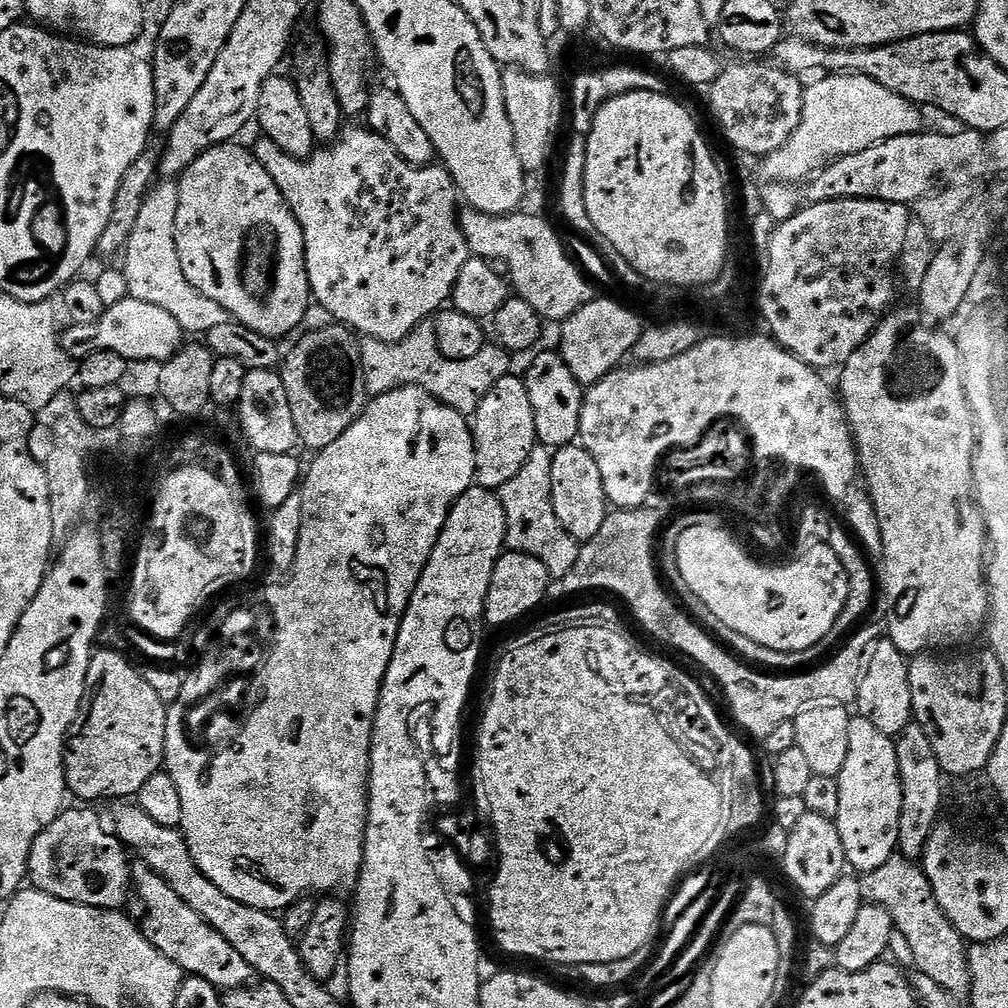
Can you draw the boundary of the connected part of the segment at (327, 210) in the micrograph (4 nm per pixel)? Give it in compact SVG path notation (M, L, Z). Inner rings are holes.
M367 126L345 127L335 140L327 146L317 147L316 151L304 160L286 154L286 150L282 150L282 146L278 146L273 140L267 138L260 138L260 141L254 145L254 151L258 162L262 162L266 174L270 174L270 178L274 178L274 186L278 186L278 190L282 190L282 198L286 198L294 218L298 218L298 226L302 226L302 238L306 246L306 274L312 287L312 298L317 305L320 303L332 315L329 317L333 321L347 324L353 332L361 337L393 344L410 335L418 325L435 317L436 313L451 301L454 282L458 282L458 274L462 274L462 268L470 259L470 253L466 234L462 234L458 203L456 204L458 189L447 168L443 166L427 168L410 166L410 162L406 162L406 158L401 158L398 150L394 150L394 146L390 146L390 142L386 138L382 138Z

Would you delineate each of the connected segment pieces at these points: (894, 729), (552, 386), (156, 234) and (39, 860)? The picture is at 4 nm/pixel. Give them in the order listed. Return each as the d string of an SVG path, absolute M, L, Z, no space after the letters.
M887 638L876 641L870 649L870 655L862 668L860 685L856 691L854 701L855 711L866 722L878 726L882 734L897 737L908 724L913 723L912 699L910 698L910 678L908 677L909 661L904 653L894 646L894 642Z
M559 351L539 352L531 357L532 365L529 366L528 376L525 375L523 381L530 394L530 406L534 406L536 439L547 448L555 450L566 447L579 437L585 389L574 378L574 374L570 374L570 366L566 366Z
M176 182L162 183L166 184L157 183L146 196L138 213L138 222L122 252L122 271L126 274L128 294L133 300L150 302L150 306L166 310L166 314L172 315L186 334L207 334L214 330L214 326L222 326L230 317L222 306L218 306L218 302L214 302L214 298L206 298L206 294L194 290L194 286L186 282L182 262L178 262L178 246L174 238L180 185Z
M76 806L80 808L65 807L60 816L54 820L34 840L31 847L30 858L28 859L28 880L31 887L50 894L51 897L62 898L66 902L85 904L91 908L107 908L109 910L120 910L125 906L128 895L133 895L132 869L133 865L128 864L129 849L116 835L115 831L104 829L100 816L92 806Z

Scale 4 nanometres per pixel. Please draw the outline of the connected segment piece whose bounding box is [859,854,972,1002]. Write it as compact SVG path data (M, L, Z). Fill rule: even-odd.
M895 855L876 871L859 877L865 903L878 904L890 914L893 927L909 941L914 954L915 971L929 975L957 1001L967 1001L971 995L972 979L968 964L967 943L945 912L938 906L933 887L921 865L905 856Z

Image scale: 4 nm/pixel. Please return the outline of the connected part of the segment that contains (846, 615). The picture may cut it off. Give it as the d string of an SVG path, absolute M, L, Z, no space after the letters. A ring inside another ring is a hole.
M669 538L664 545L662 543L659 545L658 568L666 581L667 587L674 593L675 599L682 605L684 612L688 613L699 627L711 633L721 645L727 646L737 657L743 658L749 665L759 666L764 670L783 670L785 673L792 674L797 670L811 669L817 662L823 661L833 650L839 649L845 637L865 619L863 616L868 616L874 608L874 604L866 604L866 600L871 600L868 594L860 594L860 598L850 598L850 604L842 606L842 614L838 614L838 622L834 622L830 634L826 634L826 638L822 638L822 642L810 646L810 650L798 650L797 652L770 650L766 646L758 646L758 642L750 642L750 638L738 634L738 630L730 630L730 626L726 626L726 622L722 622L710 611L702 602L702 598L698 598L698 594L694 594L694 590L690 590L690 586L686 586L686 578L682 578L682 570L678 570L676 545L673 539Z

